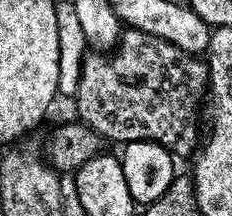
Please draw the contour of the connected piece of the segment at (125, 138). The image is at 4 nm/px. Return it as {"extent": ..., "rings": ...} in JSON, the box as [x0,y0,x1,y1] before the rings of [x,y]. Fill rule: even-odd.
{"extent":[77,28,210,158],"rings":[[[127,28],[109,55],[90,51],[82,60],[77,120],[107,142],[155,141],[175,158],[189,158],[200,145],[198,108],[202,101],[204,105],[209,84],[210,67],[201,56]]]}

